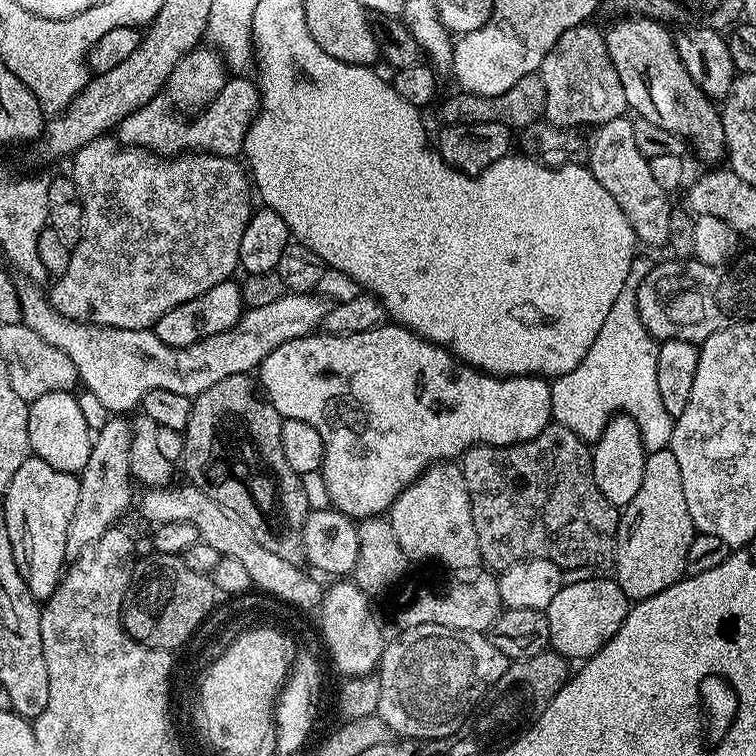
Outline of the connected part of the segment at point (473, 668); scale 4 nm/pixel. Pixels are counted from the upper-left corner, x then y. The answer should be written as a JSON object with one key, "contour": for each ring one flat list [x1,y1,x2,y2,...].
{"contour":[[416,626,403,629,392,641,387,641,376,671,379,682,377,715,391,733,401,739,430,742,455,735,464,718,475,711,494,682,508,669,508,656,502,654,485,634,476,631,451,630,444,626]]}

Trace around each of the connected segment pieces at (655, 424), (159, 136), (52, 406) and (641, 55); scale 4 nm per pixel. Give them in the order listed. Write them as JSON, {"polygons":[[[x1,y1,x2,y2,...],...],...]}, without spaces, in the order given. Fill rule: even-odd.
{"polygons":[[[644,254,637,255,630,266,630,274,626,274,622,294,618,294,614,306,610,306,610,314,606,314,606,322,602,322,594,346,586,350,586,358,582,358,574,370,551,381,552,420,566,426,566,430,574,430,574,434,586,442,599,440,612,417,623,414,632,420,648,452,671,445,674,417,666,414,662,398,658,398,658,344,646,330,640,300,636,297,651,272,653,275,654,264,652,268]],[[228,78,225,82,225,85,222,86,222,90,218,91,217,97,214,98,213,101,210,101,208,106,203,109,199,114,193,115,191,118,193,120,184,121,185,118,176,108,173,107,171,101,168,99,167,95,161,94,155,96,150,102,146,102,146,106,142,106,138,110,134,110,134,114,130,114,127,116,122,123,118,125,118,139,121,144,125,146,131,146,134,148,142,148,146,152,154,152,158,156,162,157,170,157,170,156,179,156,181,154,187,153,189,150,192,152,212,152,215,156,231,156,233,158,239,157,241,153,244,151,244,139,246,138,246,134,250,130,250,126,252,125,252,119,256,117,256,113,260,111,260,89,257,87,255,83,252,84,248,80,242,80,246,78]],[[72,392,42,394,42,398,31,401,28,405,28,433,30,434,31,455,50,462,54,470,80,473,90,458,93,429,88,429,88,420,80,409]],[[630,16,627,18,617,19,617,24,612,29,607,29,606,32,606,43,608,46,608,53,610,54,610,62,614,62,614,70,618,70,618,82,622,82,622,90,626,90,626,102,628,103,629,109,635,113,637,117,646,122,654,122,654,126,662,126,662,130,670,130,670,134,678,134,684,139,694,151,696,156,700,160,705,160,708,166,716,166,719,160,723,161,726,156,726,149,724,146,724,127,720,121,720,112,718,111,717,105,713,103,708,95,701,90,698,85,694,82,694,78,690,78,690,74,686,70,686,66,682,62,682,58,678,58,678,50,676,49,676,41,673,33,669,31,665,25,661,24,658,20,647,20,644,16]]]}

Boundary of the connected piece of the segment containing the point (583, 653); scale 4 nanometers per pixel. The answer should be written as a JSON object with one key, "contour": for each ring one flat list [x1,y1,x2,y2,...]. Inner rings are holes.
{"contour":[[582,578,573,584,564,585,558,590,558,594,554,594,550,606,546,609,551,651,563,656,569,662,587,660,598,650,602,650,602,646,606,646,606,642,614,638,614,634,618,634,629,607,628,595,616,585,615,579]]}

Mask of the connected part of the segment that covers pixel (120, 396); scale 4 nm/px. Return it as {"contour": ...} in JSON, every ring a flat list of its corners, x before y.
{"contour":[[23,278,16,280,20,318,38,338,50,342,74,362,80,375,79,383,92,391,92,396,108,414,128,414,139,405,150,390,171,390,195,398,222,378,252,374,282,342,311,336,324,323,329,301,311,292,285,291,282,298,267,306,254,306,241,311,239,320,230,330,206,336,197,344,171,348,156,337,155,331,101,328,99,324,82,324,54,310,49,293,39,284]]}

